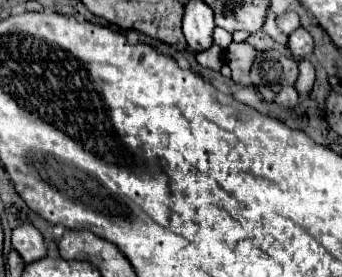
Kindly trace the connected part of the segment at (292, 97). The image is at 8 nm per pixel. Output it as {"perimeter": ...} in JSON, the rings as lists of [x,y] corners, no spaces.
{"perimeter":[[[283,87],[279,93],[277,93],[277,97],[275,97],[275,103],[279,103],[281,107],[295,107],[297,105],[297,101],[299,101],[299,93],[297,93],[297,89],[295,87]]]}

